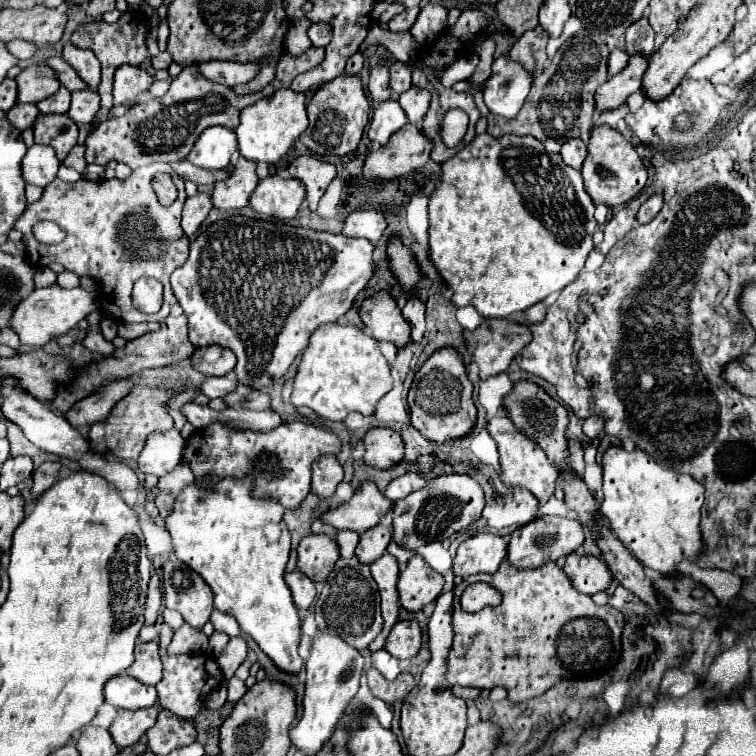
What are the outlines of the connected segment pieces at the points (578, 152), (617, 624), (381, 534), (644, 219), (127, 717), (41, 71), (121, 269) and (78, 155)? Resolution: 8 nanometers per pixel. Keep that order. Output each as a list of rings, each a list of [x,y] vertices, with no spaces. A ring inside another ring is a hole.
[[[569,139],[567,143],[561,145],[563,163],[573,167],[573,169],[581,169],[585,155],[587,155],[587,151],[585,151],[585,143],[581,139]]]
[[[507,561],[501,563],[499,571],[493,575],[471,575],[463,579],[455,589],[455,605],[453,605],[453,645],[447,657],[447,679],[451,685],[467,685],[479,687],[481,679],[495,681],[507,689],[507,697],[515,703],[525,703],[529,699],[545,695],[559,681],[573,675],[573,679],[583,675],[603,673],[609,667],[615,667],[621,659],[621,635],[625,627],[625,615],[611,605],[595,605],[589,595],[575,591],[571,579],[567,579],[565,571],[557,563],[545,563],[543,567],[519,571]],[[485,581],[501,591],[503,601],[495,609],[483,609],[479,613],[465,613],[459,607],[459,597],[469,583]]]
[[[379,523],[379,525],[371,527],[369,531],[361,533],[357,549],[355,549],[355,555],[357,555],[357,559],[361,563],[369,565],[369,563],[373,563],[375,559],[379,559],[385,553],[389,541],[391,541],[389,527],[383,525],[383,523]]]
[[[661,193],[651,195],[651,197],[641,205],[641,209],[639,209],[639,213],[637,213],[639,223],[649,223],[649,221],[657,215],[657,211],[659,211],[661,207],[663,207],[663,195],[661,195]]]
[[[155,707],[137,709],[137,711],[119,709],[109,731],[111,731],[115,745],[119,749],[123,749],[123,747],[137,743],[145,735],[145,731],[155,725],[155,721],[157,721],[157,709]]]
[[[39,63],[33,67],[23,69],[17,75],[17,87],[19,87],[19,101],[21,103],[39,103],[47,97],[51,97],[59,89],[59,81],[55,79],[55,71],[47,67],[47,63]]]
[[[153,163],[135,169],[123,181],[117,177],[101,181],[81,177],[81,181],[75,183],[65,183],[61,179],[49,183],[43,197],[31,203],[13,225],[13,229],[23,233],[23,245],[31,265],[45,267],[49,263],[59,263],[79,277],[91,277],[101,289],[101,311],[111,319],[123,323],[163,321],[169,315],[171,305],[177,303],[169,277],[185,263],[183,259],[189,255],[189,239],[181,229],[181,209],[187,197],[183,179],[171,171],[179,195],[173,205],[163,207],[151,189],[151,179],[159,171],[161,163]],[[43,219],[55,221],[67,233],[63,243],[43,245],[33,237],[31,227]],[[139,277],[159,279],[165,287],[165,303],[155,315],[143,315],[131,307],[131,289]]]
[[[83,145],[75,147],[75,149],[67,155],[67,159],[63,161],[63,165],[65,165],[65,167],[71,167],[71,169],[75,169],[75,171],[79,171],[79,173],[83,173],[85,167],[87,167],[87,163],[85,163],[85,159],[83,159],[83,153],[85,153],[85,147],[83,147]]]

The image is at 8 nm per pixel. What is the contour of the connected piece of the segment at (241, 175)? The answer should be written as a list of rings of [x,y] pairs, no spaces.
[[[239,157],[237,165],[231,169],[229,177],[215,183],[215,191],[211,195],[213,205],[223,211],[233,211],[233,209],[245,207],[251,193],[257,187],[255,167],[257,167],[255,161]]]

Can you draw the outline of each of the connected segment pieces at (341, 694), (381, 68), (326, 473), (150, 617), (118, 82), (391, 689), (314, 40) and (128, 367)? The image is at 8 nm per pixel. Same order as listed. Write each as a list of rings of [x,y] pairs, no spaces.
[[[319,633],[313,639],[311,655],[305,663],[305,699],[303,699],[303,717],[291,729],[291,743],[301,749],[305,755],[315,755],[323,743],[331,737],[337,721],[347,713],[349,701],[359,689],[359,675],[363,671],[363,657],[357,649],[347,645],[337,635]]]
[[[377,63],[371,67],[371,77],[369,77],[369,95],[373,101],[385,101],[391,97],[391,87],[389,87],[389,67],[383,63]]]
[[[321,455],[313,463],[313,483],[311,489],[319,497],[329,497],[335,493],[335,487],[343,479],[343,467],[335,455]]]
[[[155,573],[151,577],[149,593],[147,593],[147,603],[145,603],[145,621],[147,623],[155,623],[157,621],[159,607],[161,607],[161,583],[159,583],[159,575]]]
[[[123,65],[115,71],[115,83],[113,83],[113,101],[115,105],[121,103],[133,103],[135,97],[151,87],[155,79],[143,71],[141,67],[133,65]]]
[[[377,669],[367,671],[367,681],[369,681],[369,689],[373,691],[373,695],[383,699],[385,703],[395,703],[395,701],[405,699],[405,695],[411,689],[411,683],[405,681],[403,675],[399,675],[395,681],[387,681]]]
[[[313,23],[307,31],[307,37],[311,39],[311,45],[327,47],[327,43],[331,41],[331,27],[327,23]]]
[[[179,315],[179,317],[167,317],[161,327],[157,331],[151,331],[151,333],[145,333],[143,337],[137,337],[133,341],[127,341],[127,347],[125,349],[117,349],[111,357],[103,357],[99,363],[91,365],[91,367],[85,367],[79,375],[79,379],[75,379],[73,383],[73,391],[71,393],[59,393],[51,407],[59,409],[61,413],[65,413],[75,401],[91,395],[101,383],[109,383],[109,381],[115,381],[115,379],[121,379],[121,377],[127,377],[131,373],[141,373],[145,369],[155,369],[155,367],[167,367],[171,363],[177,363],[181,359],[187,359],[193,355],[195,347],[191,345],[191,341],[187,339],[187,319],[183,319],[185,315]]]

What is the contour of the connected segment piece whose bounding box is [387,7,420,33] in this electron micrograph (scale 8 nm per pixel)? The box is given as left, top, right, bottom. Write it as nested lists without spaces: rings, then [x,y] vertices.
[[[411,7],[411,9],[395,15],[395,17],[387,23],[387,27],[389,27],[391,31],[395,31],[395,33],[397,33],[397,31],[409,31],[409,29],[413,27],[413,23],[415,23],[415,19],[417,19],[419,13],[420,7]]]

